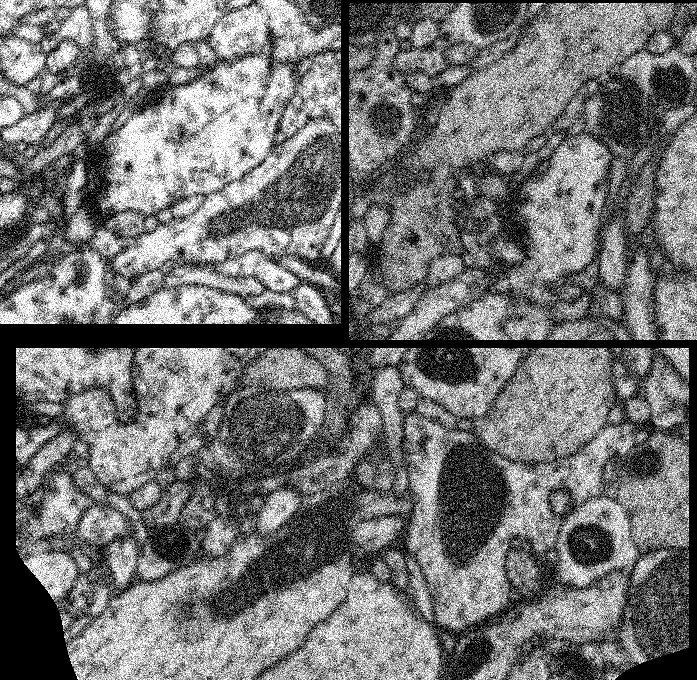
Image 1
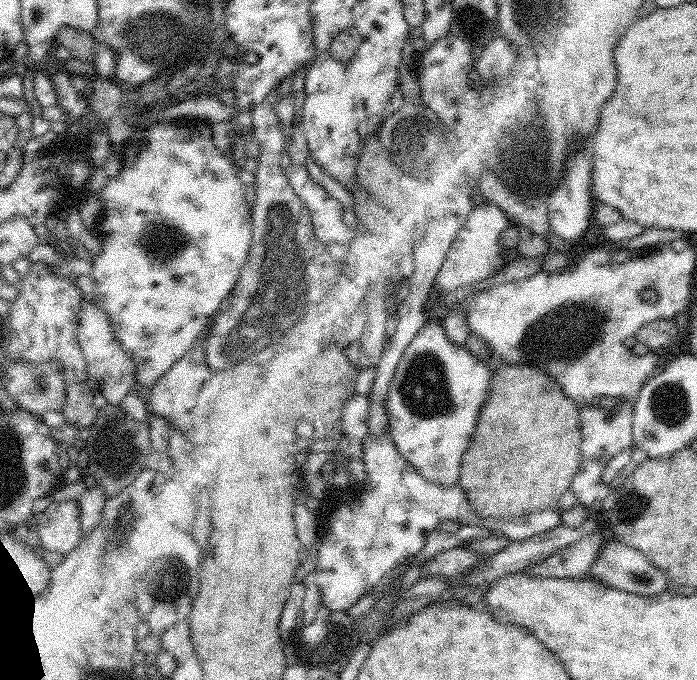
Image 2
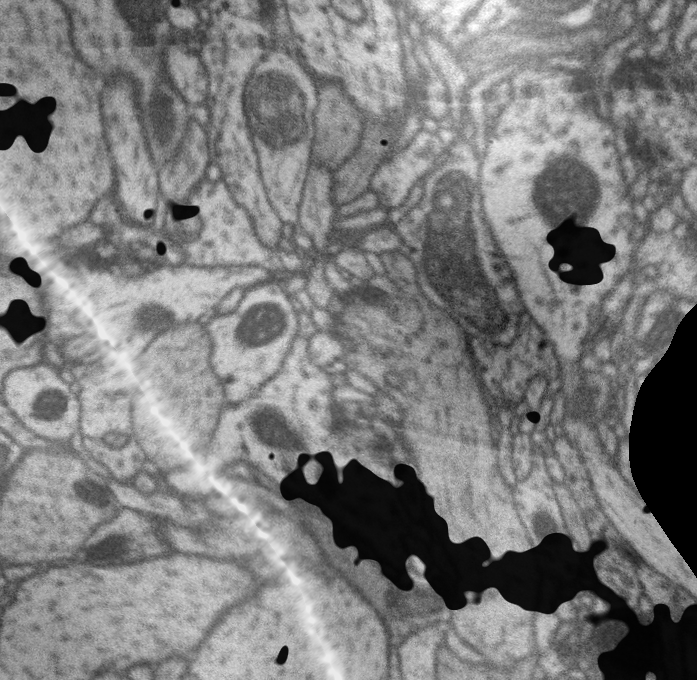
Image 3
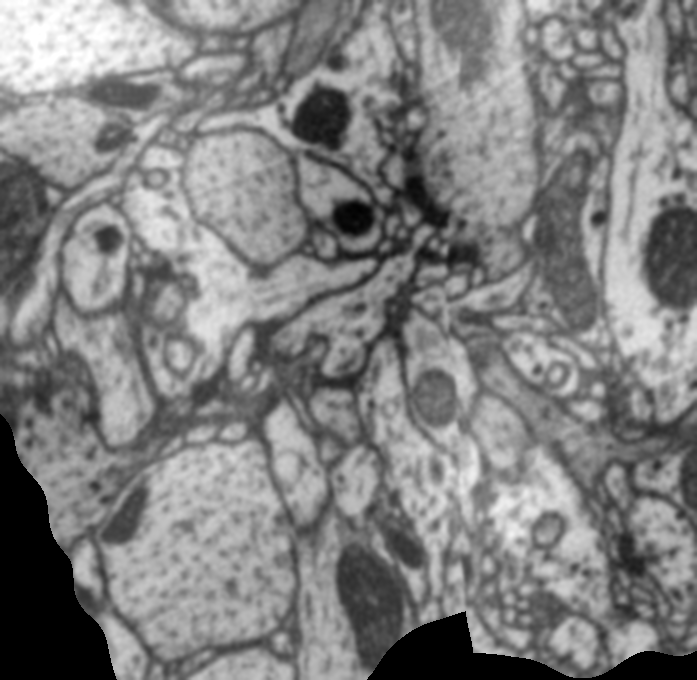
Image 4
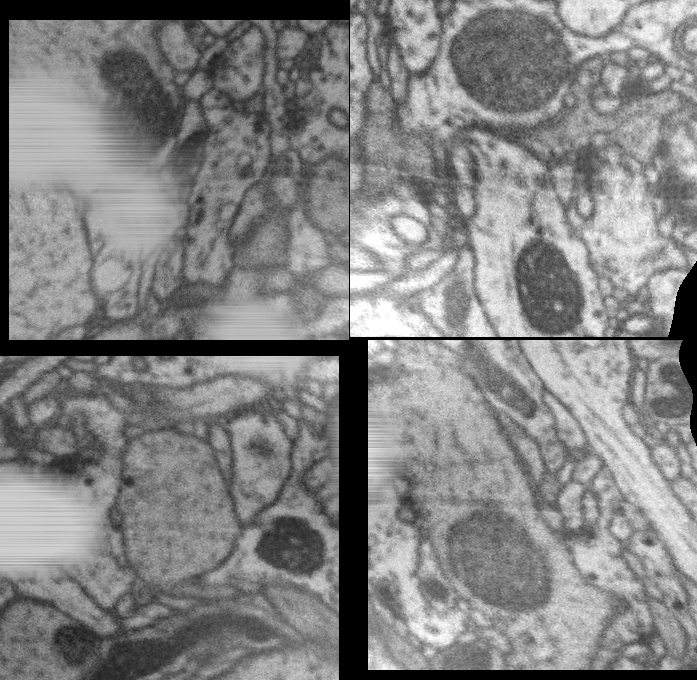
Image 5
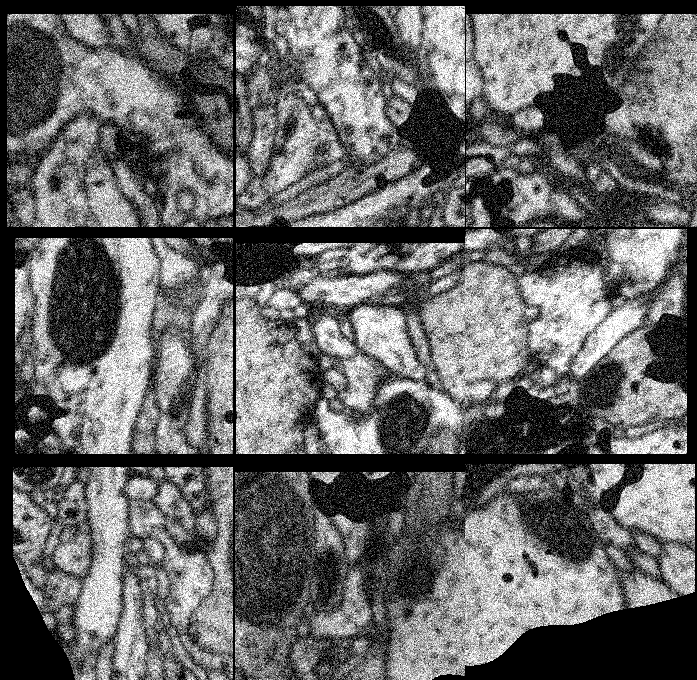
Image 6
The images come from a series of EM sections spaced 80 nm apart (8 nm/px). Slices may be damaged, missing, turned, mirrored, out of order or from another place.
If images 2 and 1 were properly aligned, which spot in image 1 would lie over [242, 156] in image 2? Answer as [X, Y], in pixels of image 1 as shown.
[143, 228]

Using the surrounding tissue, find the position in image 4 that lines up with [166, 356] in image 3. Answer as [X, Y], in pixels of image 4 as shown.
[250, 224]

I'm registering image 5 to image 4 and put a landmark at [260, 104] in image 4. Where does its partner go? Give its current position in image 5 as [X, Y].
[240, 588]

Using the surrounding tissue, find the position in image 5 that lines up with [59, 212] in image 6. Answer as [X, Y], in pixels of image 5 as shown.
[533, 209]

